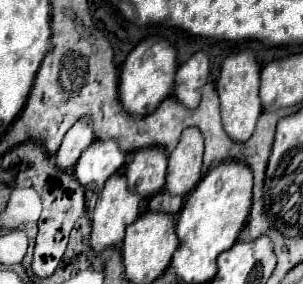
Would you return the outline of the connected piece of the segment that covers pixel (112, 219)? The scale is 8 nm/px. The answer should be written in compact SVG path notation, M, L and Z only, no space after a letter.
M117 173L117 177L111 177L105 183L105 189L99 193L99 199L97 199L97 205L95 205L95 211L91 217L91 225L93 225L91 239L89 239L91 247L95 251L119 247L123 243L127 225L139 217L139 211L141 211L141 199L137 199L137 195L125 185L125 177L121 173Z

